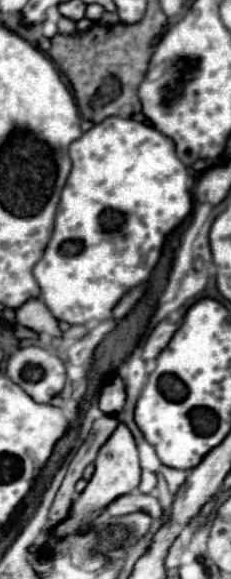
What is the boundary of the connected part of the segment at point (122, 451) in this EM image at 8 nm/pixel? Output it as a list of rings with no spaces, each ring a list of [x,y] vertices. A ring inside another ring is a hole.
[[[120,424],[114,434],[108,438],[108,442],[100,448],[98,452],[98,458],[96,458],[96,472],[94,476],[90,478],[88,486],[84,488],[84,492],[72,502],[70,506],[70,514],[66,520],[58,522],[56,526],[52,526],[48,530],[48,536],[50,540],[42,546],[30,546],[30,554],[34,554],[34,558],[48,558],[48,556],[54,556],[56,554],[56,548],[52,548],[52,540],[58,540],[62,542],[64,538],[72,536],[72,534],[84,534],[88,530],[88,526],[84,526],[84,520],[92,522],[94,518],[98,518],[116,498],[124,496],[124,494],[130,494],[138,482],[140,482],[140,460],[138,460],[138,448],[136,448],[136,442],[130,434],[130,430]]]

